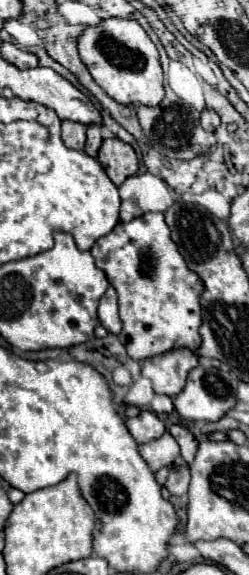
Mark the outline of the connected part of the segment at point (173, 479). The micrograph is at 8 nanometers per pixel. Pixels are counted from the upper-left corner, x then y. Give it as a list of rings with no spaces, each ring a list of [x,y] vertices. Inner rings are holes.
[[[172,465],[164,487],[172,495],[186,495],[188,483],[190,483],[190,471],[188,471],[188,467],[186,465]]]

